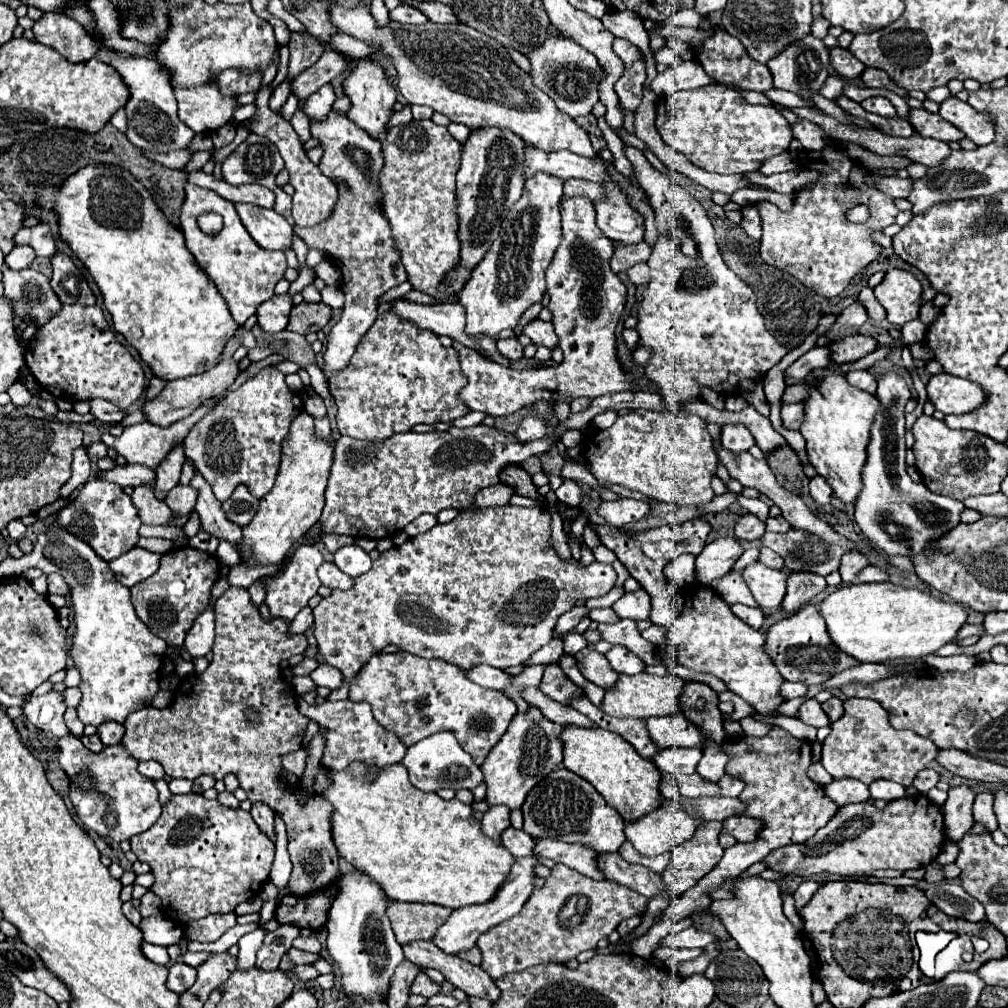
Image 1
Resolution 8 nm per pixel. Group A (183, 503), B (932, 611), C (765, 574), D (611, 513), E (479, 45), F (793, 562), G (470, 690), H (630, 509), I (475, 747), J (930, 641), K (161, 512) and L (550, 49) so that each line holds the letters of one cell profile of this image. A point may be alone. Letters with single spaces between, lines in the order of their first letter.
A
B J
C
D H
E
F
G I
K
L

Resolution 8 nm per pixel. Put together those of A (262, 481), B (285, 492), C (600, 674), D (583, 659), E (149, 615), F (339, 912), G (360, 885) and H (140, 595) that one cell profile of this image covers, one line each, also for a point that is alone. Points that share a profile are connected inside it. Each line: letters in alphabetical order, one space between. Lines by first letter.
A
B
C D
E H
F G

